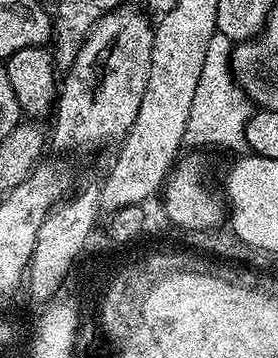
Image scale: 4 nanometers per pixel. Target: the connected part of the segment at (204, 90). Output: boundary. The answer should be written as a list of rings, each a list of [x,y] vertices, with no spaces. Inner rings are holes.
[[[215,32],[211,35],[211,43],[207,43],[207,59],[203,63],[203,75],[199,75],[199,87],[195,87],[195,99],[191,102],[191,115],[187,119],[187,127],[185,128],[185,140],[184,144],[189,147],[201,147],[197,145],[222,145],[225,149],[237,149],[242,148],[245,139],[245,125],[249,121],[250,117],[255,112],[255,106],[249,97],[242,91],[240,85],[237,84],[236,79],[233,77],[233,71],[231,68],[231,42],[227,40],[222,33]]]

